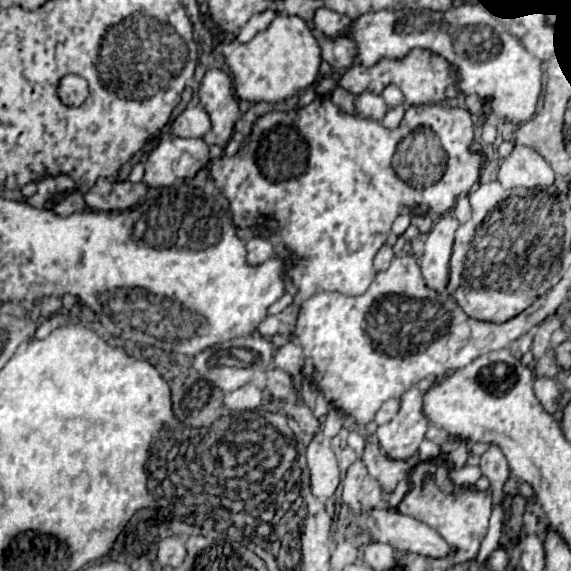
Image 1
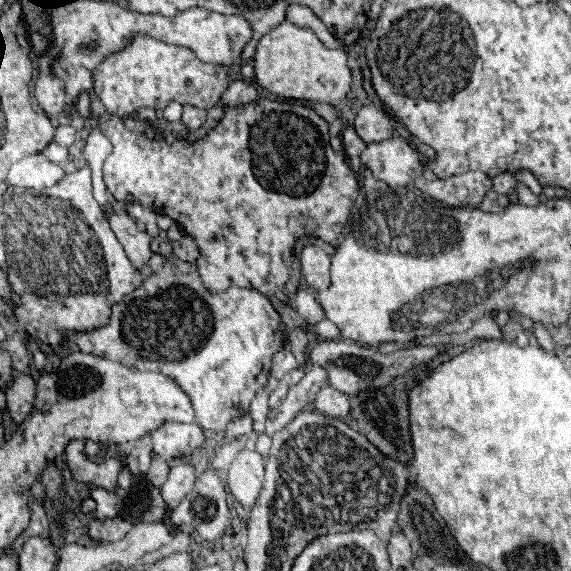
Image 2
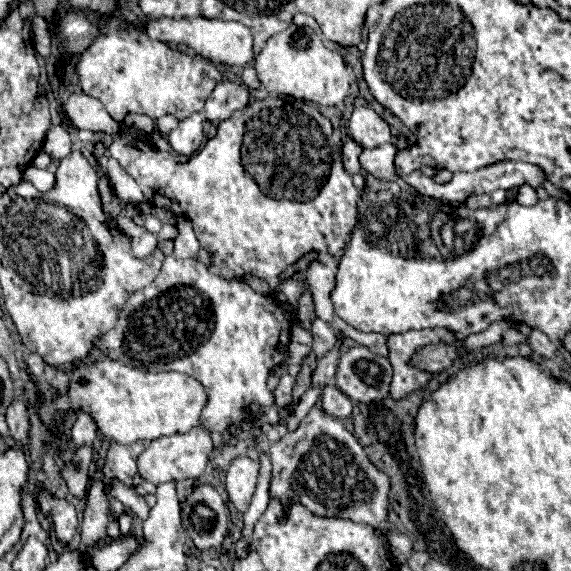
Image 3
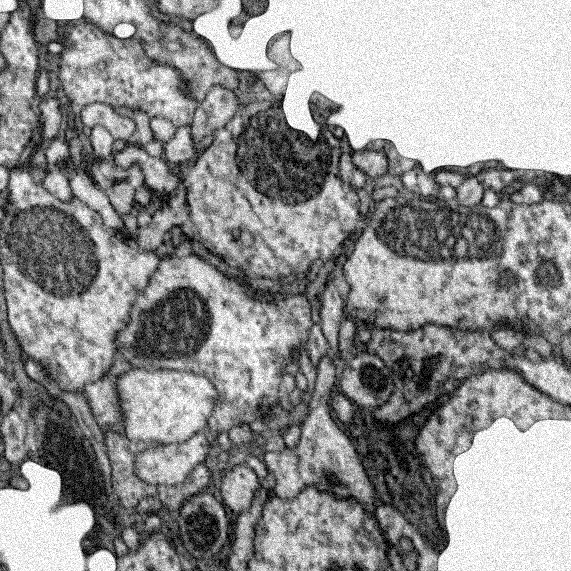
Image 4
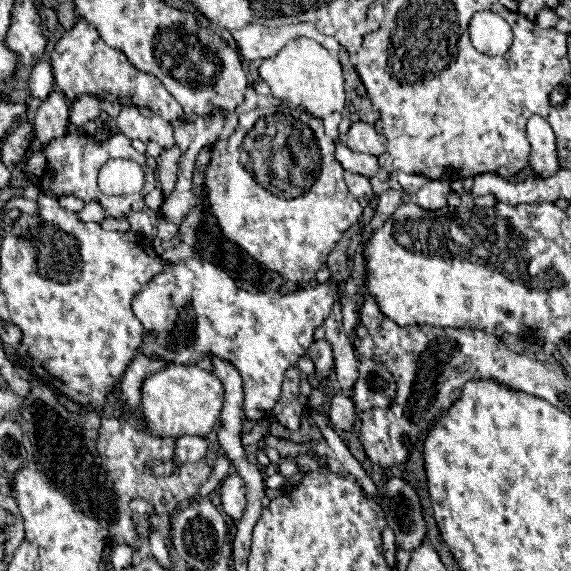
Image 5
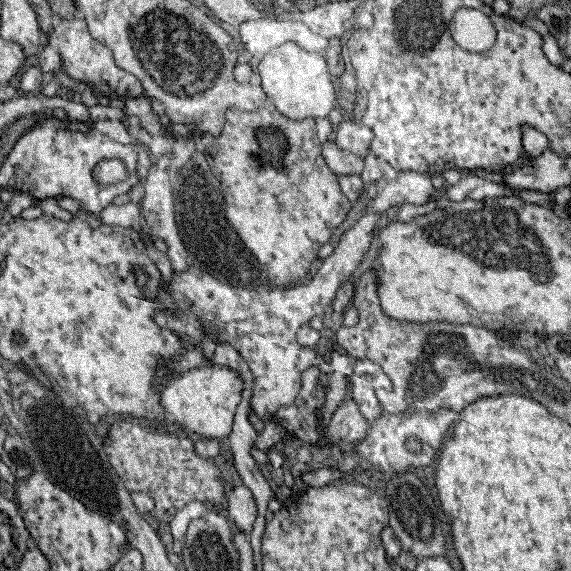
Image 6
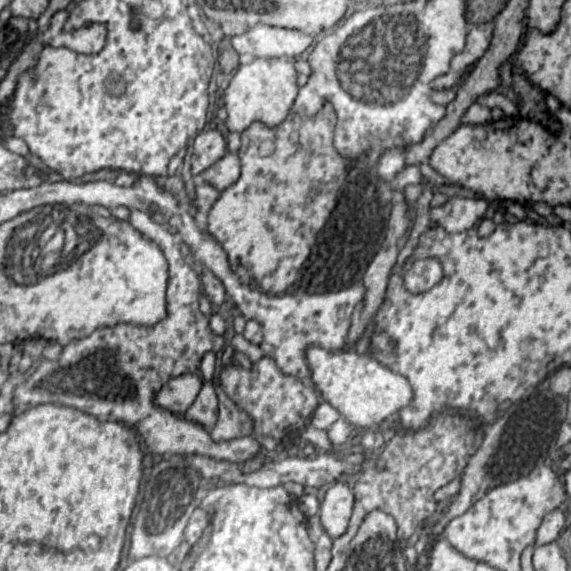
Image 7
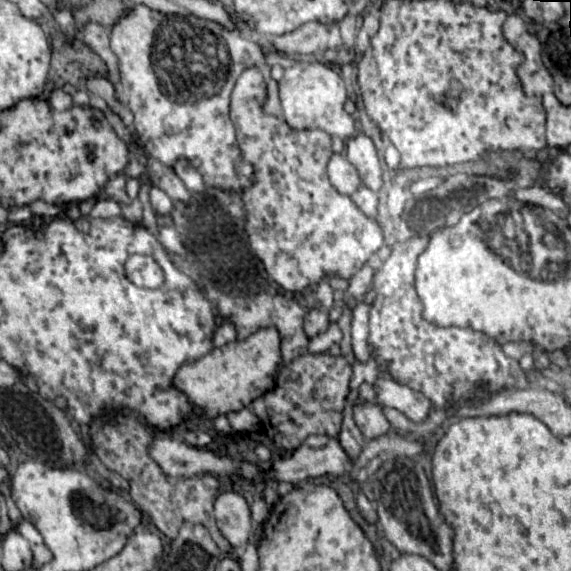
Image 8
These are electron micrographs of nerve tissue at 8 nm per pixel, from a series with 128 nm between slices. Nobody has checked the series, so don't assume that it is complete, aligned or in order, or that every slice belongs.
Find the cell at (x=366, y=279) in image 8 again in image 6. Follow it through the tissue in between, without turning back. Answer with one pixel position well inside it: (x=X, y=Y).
(x=346, y=292)

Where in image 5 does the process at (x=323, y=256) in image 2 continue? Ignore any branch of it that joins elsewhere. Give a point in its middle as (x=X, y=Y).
(x=347, y=362)

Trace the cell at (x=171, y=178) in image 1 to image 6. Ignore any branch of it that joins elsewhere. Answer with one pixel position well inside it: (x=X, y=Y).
(x=342, y=163)

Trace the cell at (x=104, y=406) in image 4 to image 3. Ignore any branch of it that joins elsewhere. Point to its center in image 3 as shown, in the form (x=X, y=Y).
(x=84, y=433)

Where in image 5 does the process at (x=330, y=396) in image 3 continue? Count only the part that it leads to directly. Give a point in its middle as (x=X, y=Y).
(x=343, y=412)

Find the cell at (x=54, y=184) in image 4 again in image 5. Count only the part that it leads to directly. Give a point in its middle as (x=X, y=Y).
(x=71, y=203)

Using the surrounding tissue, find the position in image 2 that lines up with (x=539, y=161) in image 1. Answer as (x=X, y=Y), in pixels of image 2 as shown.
(x=31, y=161)

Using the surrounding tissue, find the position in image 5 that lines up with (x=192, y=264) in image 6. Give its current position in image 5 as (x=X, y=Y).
(x=203, y=269)

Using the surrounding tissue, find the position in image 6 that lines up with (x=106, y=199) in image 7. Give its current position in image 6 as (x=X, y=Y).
(x=453, y=194)

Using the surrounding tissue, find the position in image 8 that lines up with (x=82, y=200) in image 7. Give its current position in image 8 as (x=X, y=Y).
(x=488, y=200)

